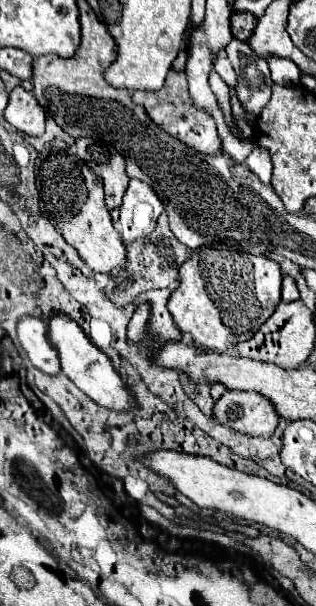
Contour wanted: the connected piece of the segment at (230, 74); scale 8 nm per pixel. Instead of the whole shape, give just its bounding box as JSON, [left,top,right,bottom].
[214,57,236,87]

